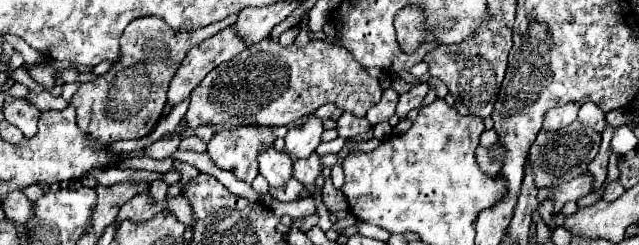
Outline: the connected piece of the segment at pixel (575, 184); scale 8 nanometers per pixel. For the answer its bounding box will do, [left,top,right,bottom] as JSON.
[539,172,595,212]

